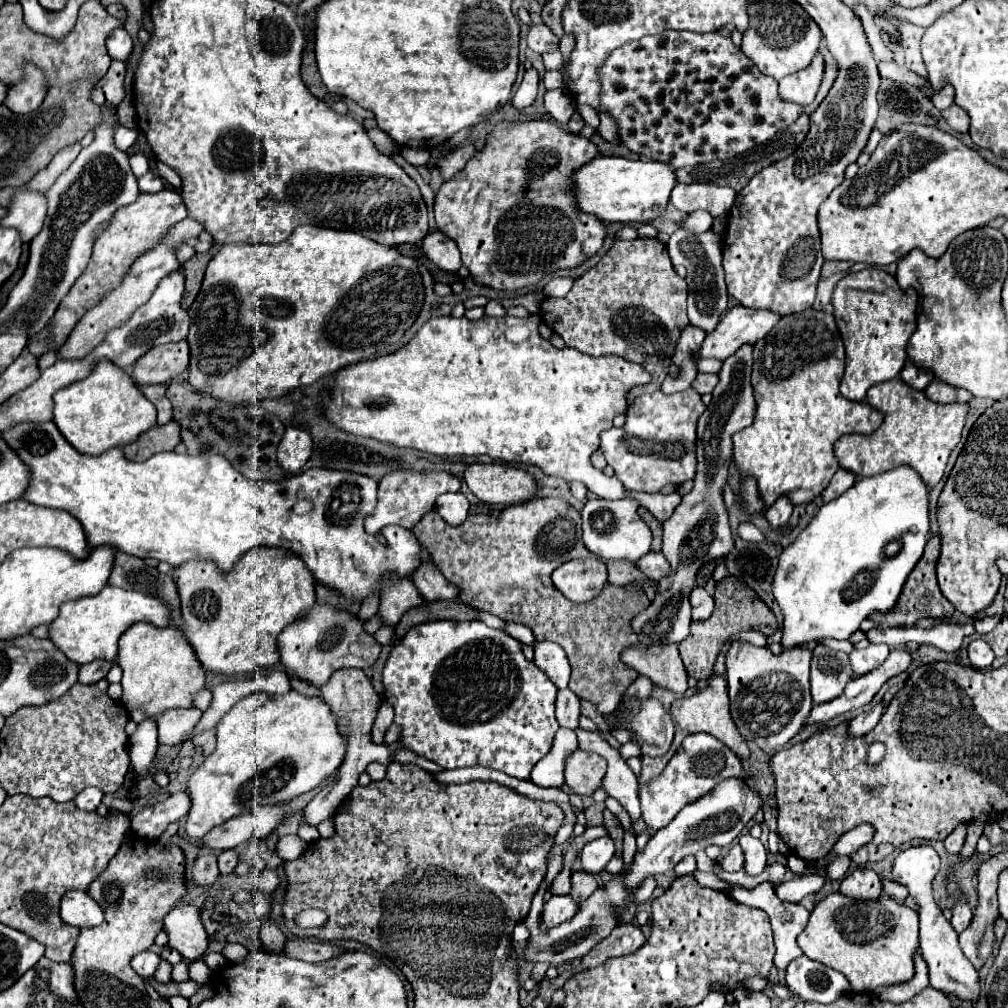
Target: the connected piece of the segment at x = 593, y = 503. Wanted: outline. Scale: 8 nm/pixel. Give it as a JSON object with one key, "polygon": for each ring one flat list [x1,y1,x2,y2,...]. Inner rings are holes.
{"polygon":[[631,497,605,501,605,499,589,499,581,511,583,515,583,541,589,553,593,553,601,563,611,559,627,559,633,565,647,553,651,553,651,529,637,513,639,503]]}

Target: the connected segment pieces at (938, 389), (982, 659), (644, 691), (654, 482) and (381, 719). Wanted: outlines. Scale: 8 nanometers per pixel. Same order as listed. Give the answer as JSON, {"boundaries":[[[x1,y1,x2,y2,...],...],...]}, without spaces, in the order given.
{"boundaries":[[[933,379,929,383,929,387,925,389,925,393,929,395,929,399,937,401,937,403,953,403,953,401,971,401,971,393,965,389,957,389,945,381,937,381]],[[975,639,969,643,967,647,967,655,969,655,969,663,971,667,975,669,985,669,985,667,991,667,995,655,993,655,993,649,989,647,989,643,985,643,983,639]],[[639,675,639,677,629,685,627,695,633,695,633,697,649,697,649,695,651,695,651,689,653,689,651,679]],[[687,389,681,393,665,395,661,391,651,395,641,395,629,405,627,421,621,429,611,427,609,431,601,433,601,451,607,459,607,463,615,469,615,477,623,483,629,491,643,491,643,493,657,493,661,487,673,483,681,485,695,477,695,429,697,419,705,411,705,405,701,401,701,395,695,393,695,389]],[[381,703,381,709,377,713,377,719,375,719,375,725,373,725,373,743,383,743,383,737,385,737,385,731,391,727,393,723,393,709,389,703]]]}

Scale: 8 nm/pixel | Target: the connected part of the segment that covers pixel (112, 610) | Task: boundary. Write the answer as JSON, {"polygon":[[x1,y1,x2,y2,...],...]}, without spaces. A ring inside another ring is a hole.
{"polygon":[[107,585,93,597,81,597,61,605,57,619,49,625,49,639,67,655,69,661,77,665,85,665,93,659,113,661,117,657,119,637,137,621,149,621,157,627,165,627,169,625,169,609,163,601,149,597,147,593]]}

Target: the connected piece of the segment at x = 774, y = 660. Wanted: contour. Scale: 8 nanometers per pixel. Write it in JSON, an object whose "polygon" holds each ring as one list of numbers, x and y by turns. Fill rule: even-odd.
{"polygon":[[733,641,727,655,727,687,731,699,731,717,739,733,759,745,761,751,773,753,795,737,813,707,809,691,811,651,805,647,785,649,775,655,767,647,755,647,747,641]]}

